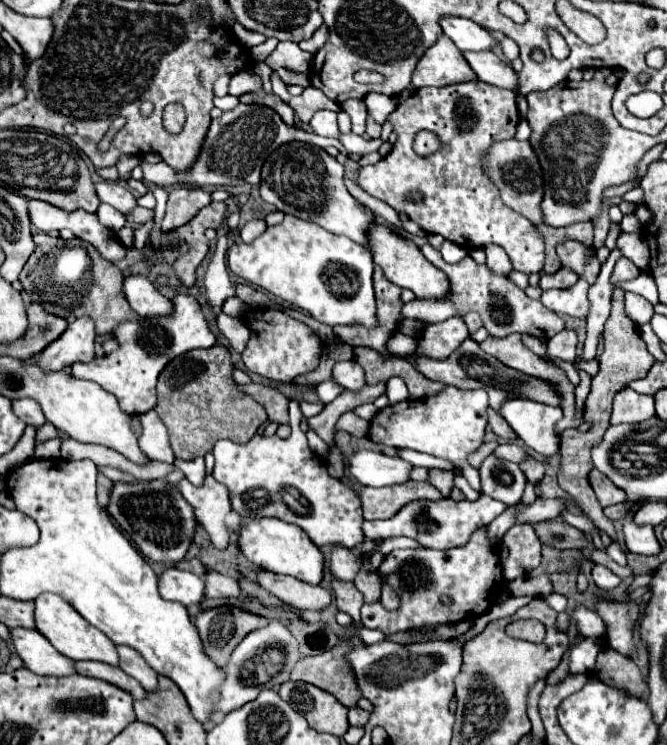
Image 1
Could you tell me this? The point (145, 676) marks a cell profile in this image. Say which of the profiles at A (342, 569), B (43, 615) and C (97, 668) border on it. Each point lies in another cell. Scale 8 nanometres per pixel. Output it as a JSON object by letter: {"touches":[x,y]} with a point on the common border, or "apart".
{"A":"apart","B":{"touches":[117,655]},"C":{"touches":[133,677]}}

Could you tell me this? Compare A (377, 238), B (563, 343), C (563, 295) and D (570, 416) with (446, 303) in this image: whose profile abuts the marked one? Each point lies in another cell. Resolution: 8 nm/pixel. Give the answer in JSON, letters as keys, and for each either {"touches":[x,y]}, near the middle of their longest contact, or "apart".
{"A":{"touches":[440,270]},"B":{"touches":[556,333]},"C":{"touches":[550,309]},"D":{"touches":[505,336]}}

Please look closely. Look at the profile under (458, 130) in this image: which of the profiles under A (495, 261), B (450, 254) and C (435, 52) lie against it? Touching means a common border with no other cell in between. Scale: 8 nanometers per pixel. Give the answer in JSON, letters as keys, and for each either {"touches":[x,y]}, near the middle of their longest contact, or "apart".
{"A":{"touches":[504,250]},"B":{"touches":[457,244]},"C":{"touches":[446,85]}}

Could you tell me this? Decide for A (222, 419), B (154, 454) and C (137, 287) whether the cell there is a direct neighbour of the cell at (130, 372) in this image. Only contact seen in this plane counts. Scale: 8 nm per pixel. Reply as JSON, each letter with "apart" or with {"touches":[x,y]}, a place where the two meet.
{"A":{"touches":[169,363]},"B":{"touches":[145,412]},"C":{"touches":[160,315]}}

